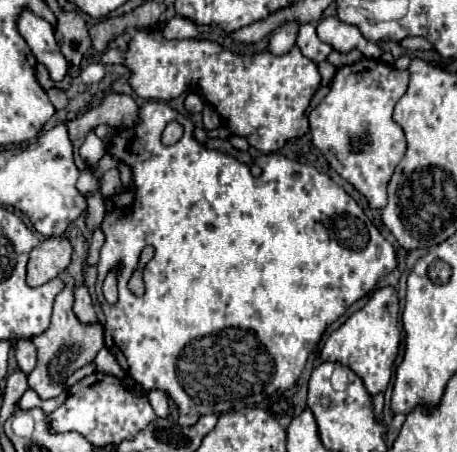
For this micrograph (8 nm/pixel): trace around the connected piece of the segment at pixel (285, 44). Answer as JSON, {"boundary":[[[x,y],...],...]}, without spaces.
{"boundary":[[[286,22],[286,24],[282,24],[280,28],[276,28],[274,36],[270,38],[268,50],[270,50],[272,54],[284,54],[284,52],[288,52],[288,50],[296,44],[298,28],[300,28],[298,22]]]}

